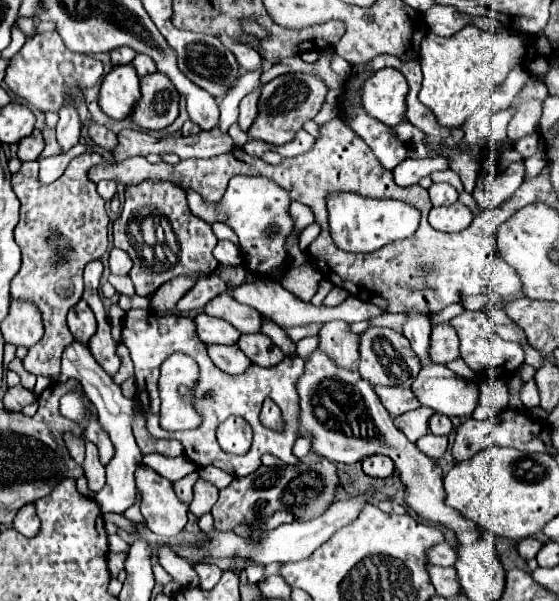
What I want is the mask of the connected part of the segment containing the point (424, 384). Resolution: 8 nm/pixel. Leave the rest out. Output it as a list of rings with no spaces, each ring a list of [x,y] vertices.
[[[440,364],[424,366],[412,384],[412,392],[422,406],[448,418],[470,416],[478,404],[478,386],[454,376],[450,368]]]

